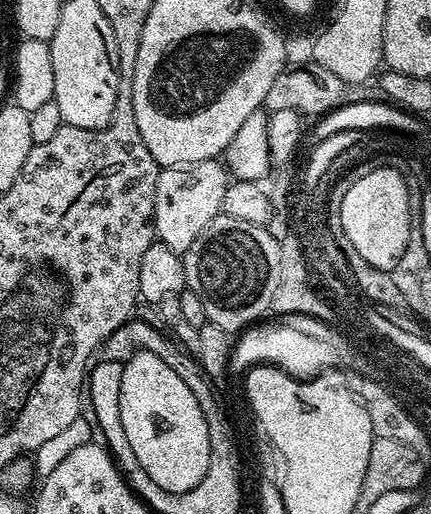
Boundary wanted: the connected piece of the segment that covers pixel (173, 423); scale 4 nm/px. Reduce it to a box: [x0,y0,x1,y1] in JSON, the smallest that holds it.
[122,379,208,489]

